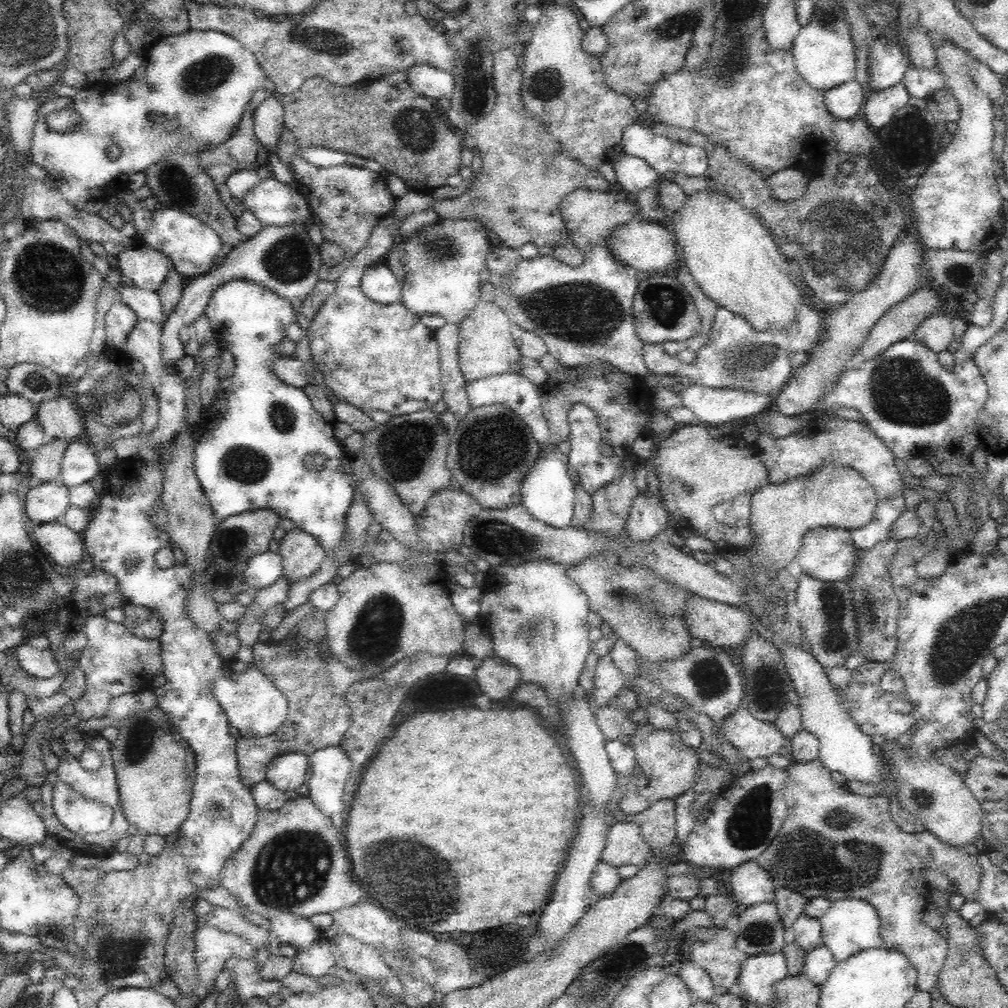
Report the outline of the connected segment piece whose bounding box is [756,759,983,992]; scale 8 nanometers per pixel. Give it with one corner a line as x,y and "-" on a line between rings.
819,759
810,763
792,762
786,769
788,784
784,788
784,800
788,814
778,836
758,856
757,864
766,869
776,888
788,887
809,899
822,897
831,901
851,898
866,900
878,913
883,946
902,952
908,958
917,970
918,990
932,990
947,957
947,939
922,921
924,908
931,898
926,872
936,869
945,874
966,901
976,901
983,873
982,867
978,865
979,856
970,856
964,846
942,842
928,830
919,833
904,832
891,816
888,799
884,796
867,798
854,795
844,785
839,786
832,780
832,771

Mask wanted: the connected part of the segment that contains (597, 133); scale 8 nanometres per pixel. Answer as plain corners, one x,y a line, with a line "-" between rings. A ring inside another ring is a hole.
548,4
540,9
541,15
533,26
531,40
522,52
523,105
547,128
551,138
563,146
570,158
579,160
590,170
598,169
608,161
608,152
621,143
626,127
638,121
639,112
629,96
618,94
606,85
600,57
584,51
581,46
584,31
578,25
581,16
577,11
574,14
574,6

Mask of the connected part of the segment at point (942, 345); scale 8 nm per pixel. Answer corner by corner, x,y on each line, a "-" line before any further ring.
944,312
934,314
926,322
922,322
911,338
921,342
935,353
942,352
955,339
952,323
952,318

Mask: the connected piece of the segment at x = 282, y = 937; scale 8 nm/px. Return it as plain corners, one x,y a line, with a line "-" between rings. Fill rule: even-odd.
289,910
275,913
268,920
270,922
269,932
272,931
281,944
288,944
295,950
308,948
320,933
307,918

